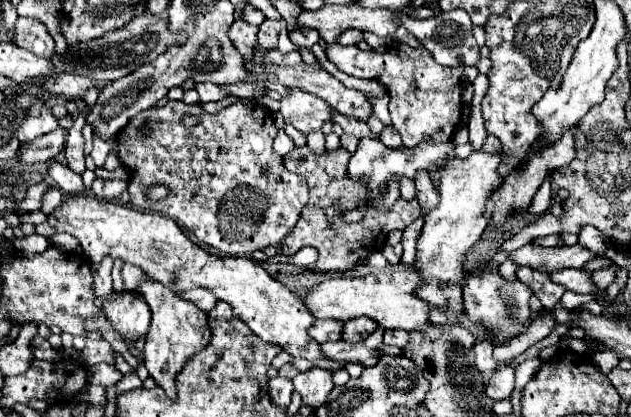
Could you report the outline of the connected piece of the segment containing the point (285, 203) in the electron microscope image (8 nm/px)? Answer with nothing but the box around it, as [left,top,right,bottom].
[117,101,309,257]

